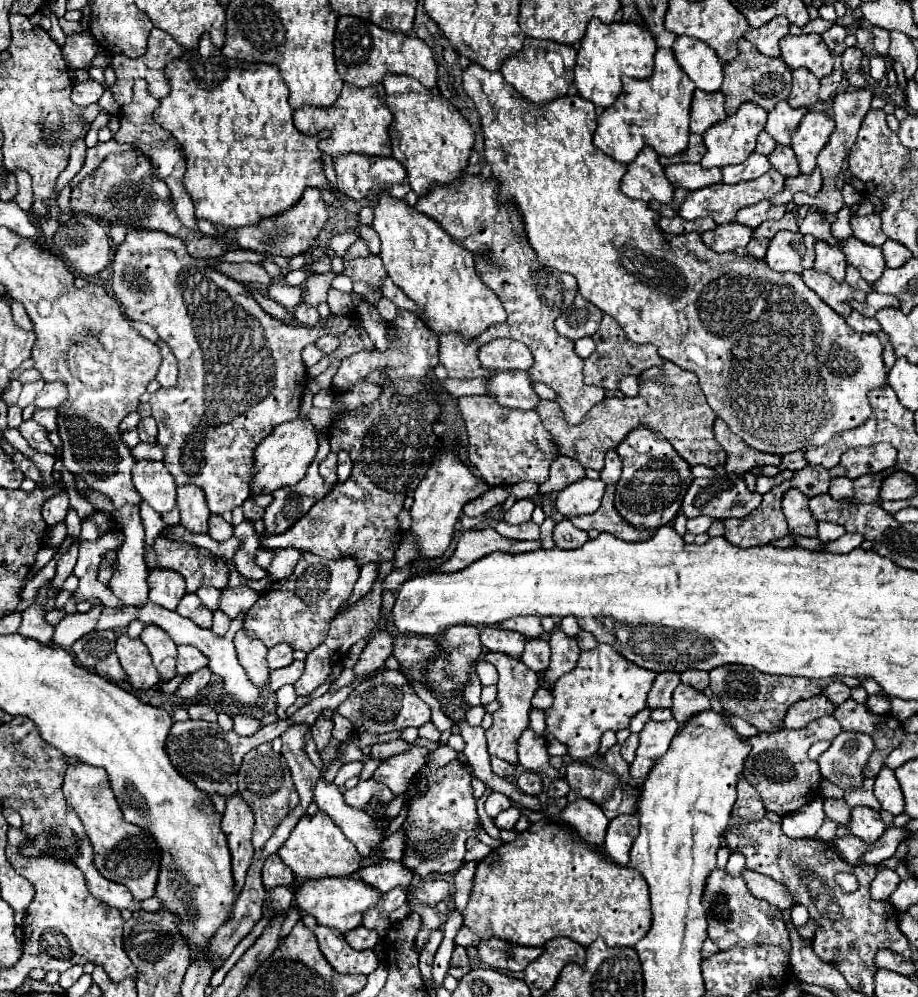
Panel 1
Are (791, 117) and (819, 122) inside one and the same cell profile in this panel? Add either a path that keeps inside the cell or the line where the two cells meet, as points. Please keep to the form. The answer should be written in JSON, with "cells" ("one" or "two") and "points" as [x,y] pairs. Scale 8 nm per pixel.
{"cells":"two","points":[[791,146],[792,136],[802,123],[809,109]]}

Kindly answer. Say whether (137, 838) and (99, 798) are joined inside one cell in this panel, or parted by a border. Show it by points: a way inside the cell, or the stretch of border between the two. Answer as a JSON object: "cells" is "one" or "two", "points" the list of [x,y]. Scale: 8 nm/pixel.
{"cells":"one","points":[[117,822]]}

